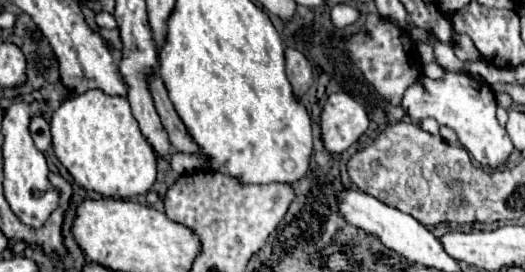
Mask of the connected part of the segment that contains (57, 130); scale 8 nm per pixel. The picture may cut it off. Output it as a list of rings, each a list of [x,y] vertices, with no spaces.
[[[102,90],[70,96],[52,114],[50,130],[56,158],[82,188],[110,198],[136,198],[152,188],[158,160],[142,136],[126,96],[110,96]]]

